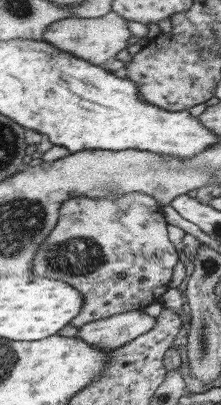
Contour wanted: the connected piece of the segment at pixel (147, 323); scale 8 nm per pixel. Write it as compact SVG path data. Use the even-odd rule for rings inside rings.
M136 309L88 323L79 328L75 337L98 349L113 351L152 331L156 323L157 318L151 317L142 309Z

